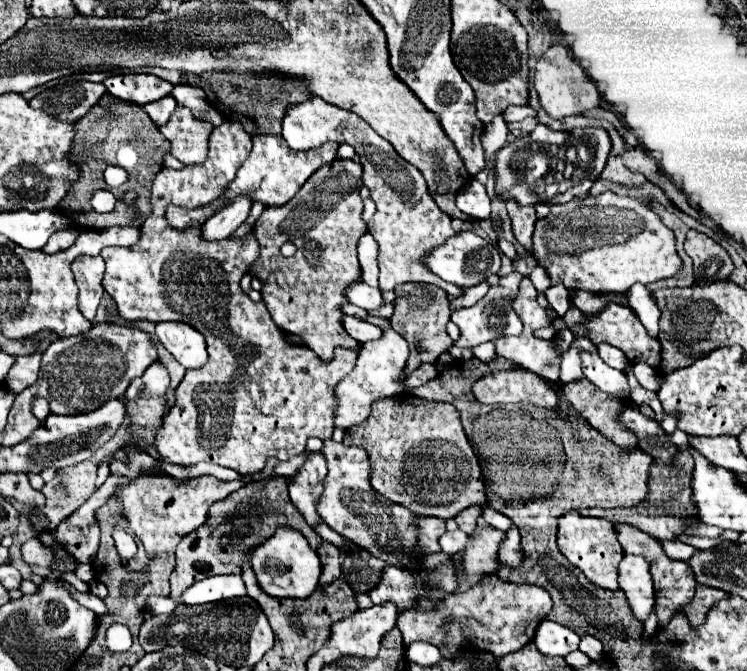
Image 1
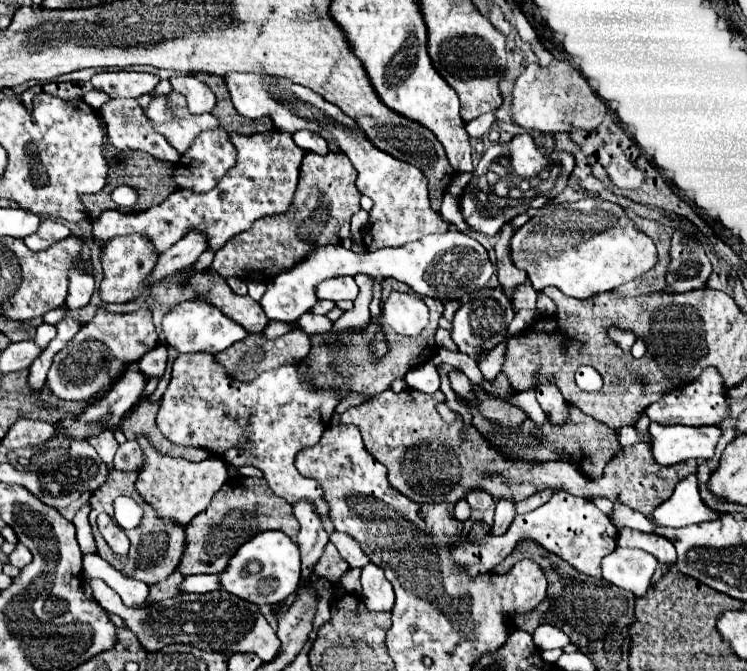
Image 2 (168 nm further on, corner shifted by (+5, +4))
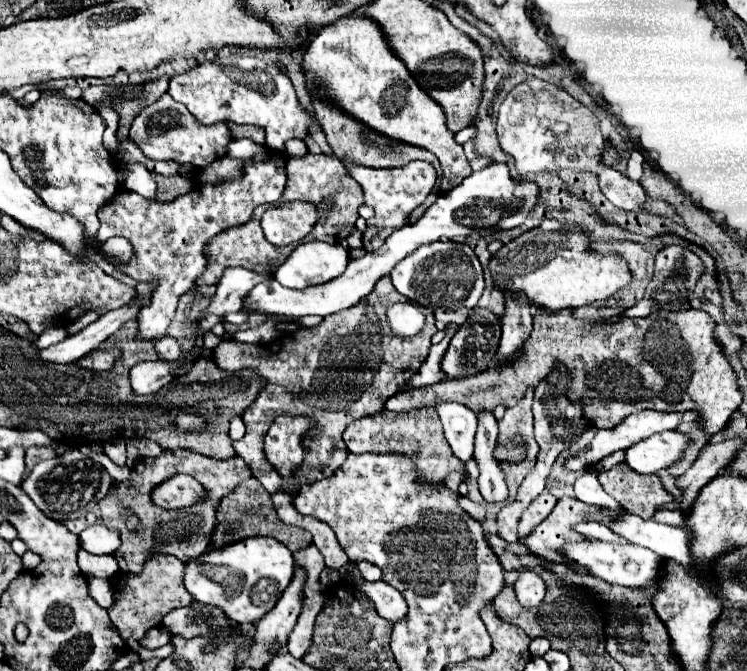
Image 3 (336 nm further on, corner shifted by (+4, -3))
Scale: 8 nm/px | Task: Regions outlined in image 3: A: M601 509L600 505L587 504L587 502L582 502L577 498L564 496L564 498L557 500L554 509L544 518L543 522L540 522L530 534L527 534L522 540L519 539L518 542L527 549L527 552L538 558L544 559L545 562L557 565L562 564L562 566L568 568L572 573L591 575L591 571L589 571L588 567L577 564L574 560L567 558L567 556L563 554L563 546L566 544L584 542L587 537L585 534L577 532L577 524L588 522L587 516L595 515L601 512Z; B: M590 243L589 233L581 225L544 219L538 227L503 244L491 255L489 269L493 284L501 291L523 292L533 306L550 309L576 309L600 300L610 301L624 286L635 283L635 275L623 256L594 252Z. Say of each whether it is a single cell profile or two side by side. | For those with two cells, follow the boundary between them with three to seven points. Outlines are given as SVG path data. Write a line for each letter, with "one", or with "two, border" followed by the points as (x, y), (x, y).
A: one
B: one

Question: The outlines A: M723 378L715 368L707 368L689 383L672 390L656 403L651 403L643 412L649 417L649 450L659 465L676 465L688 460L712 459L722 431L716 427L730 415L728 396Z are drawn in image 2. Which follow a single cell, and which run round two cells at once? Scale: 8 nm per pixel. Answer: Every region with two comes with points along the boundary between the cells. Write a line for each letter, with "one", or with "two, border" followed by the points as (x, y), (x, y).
A: two, border (651, 422), (654, 421), (663, 425), (682, 424), (698, 426), (712, 424), (714, 426)

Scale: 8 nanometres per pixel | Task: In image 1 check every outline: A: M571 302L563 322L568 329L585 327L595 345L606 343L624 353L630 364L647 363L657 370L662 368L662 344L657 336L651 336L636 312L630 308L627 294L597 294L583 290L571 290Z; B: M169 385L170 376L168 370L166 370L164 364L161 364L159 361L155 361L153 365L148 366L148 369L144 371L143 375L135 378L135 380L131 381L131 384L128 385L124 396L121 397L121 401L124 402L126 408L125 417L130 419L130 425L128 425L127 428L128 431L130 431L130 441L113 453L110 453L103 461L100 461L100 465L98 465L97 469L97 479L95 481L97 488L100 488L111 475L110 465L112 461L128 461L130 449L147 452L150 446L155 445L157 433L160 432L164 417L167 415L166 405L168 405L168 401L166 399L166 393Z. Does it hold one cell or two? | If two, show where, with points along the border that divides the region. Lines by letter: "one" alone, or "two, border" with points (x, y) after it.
A: two, border (572, 301), (586, 315), (598, 312), (611, 301), (628, 306)
B: one

